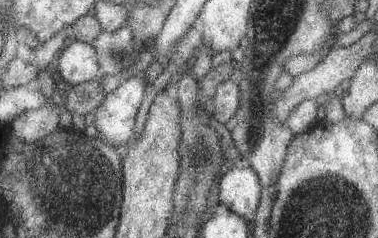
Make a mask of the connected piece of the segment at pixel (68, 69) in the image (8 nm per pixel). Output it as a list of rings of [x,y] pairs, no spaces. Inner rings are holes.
[[[69,41],[65,49],[59,51],[59,75],[69,85],[79,85],[101,75],[95,49],[89,43]]]

